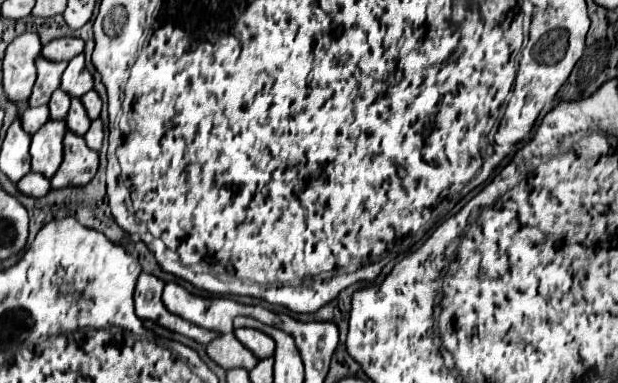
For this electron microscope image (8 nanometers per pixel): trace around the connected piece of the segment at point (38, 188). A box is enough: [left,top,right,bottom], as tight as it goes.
[16,171,50,199]

